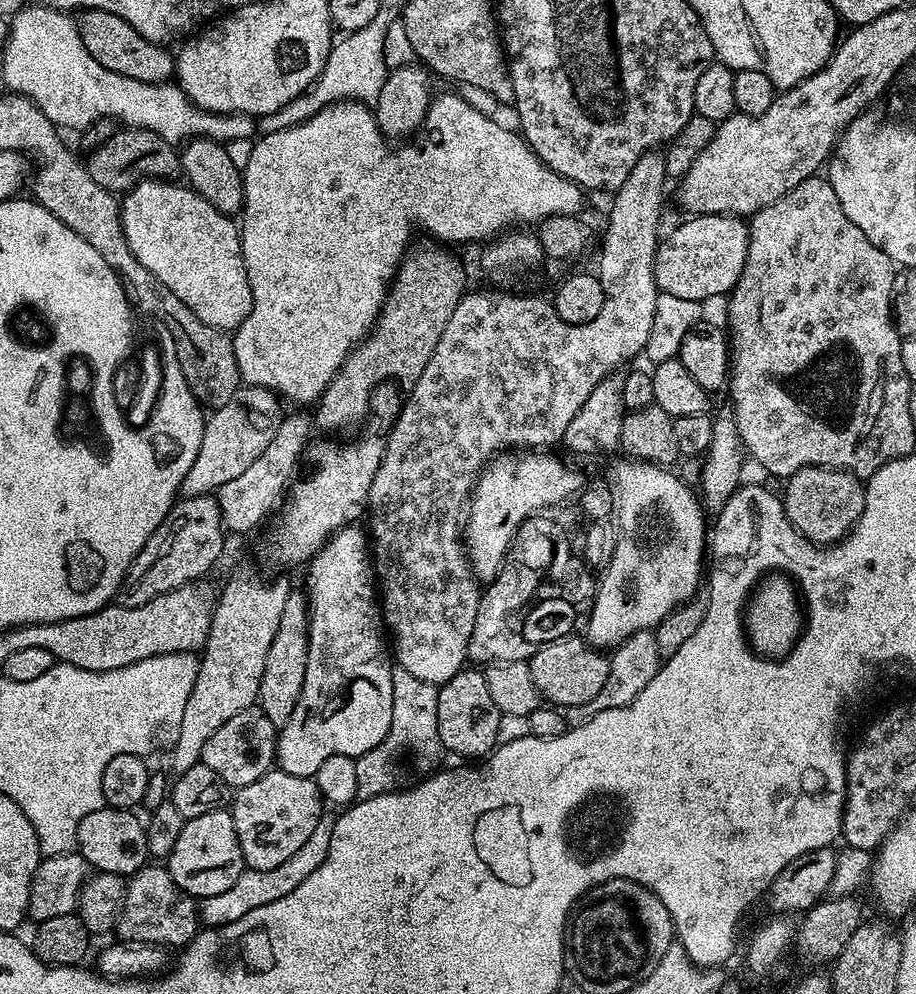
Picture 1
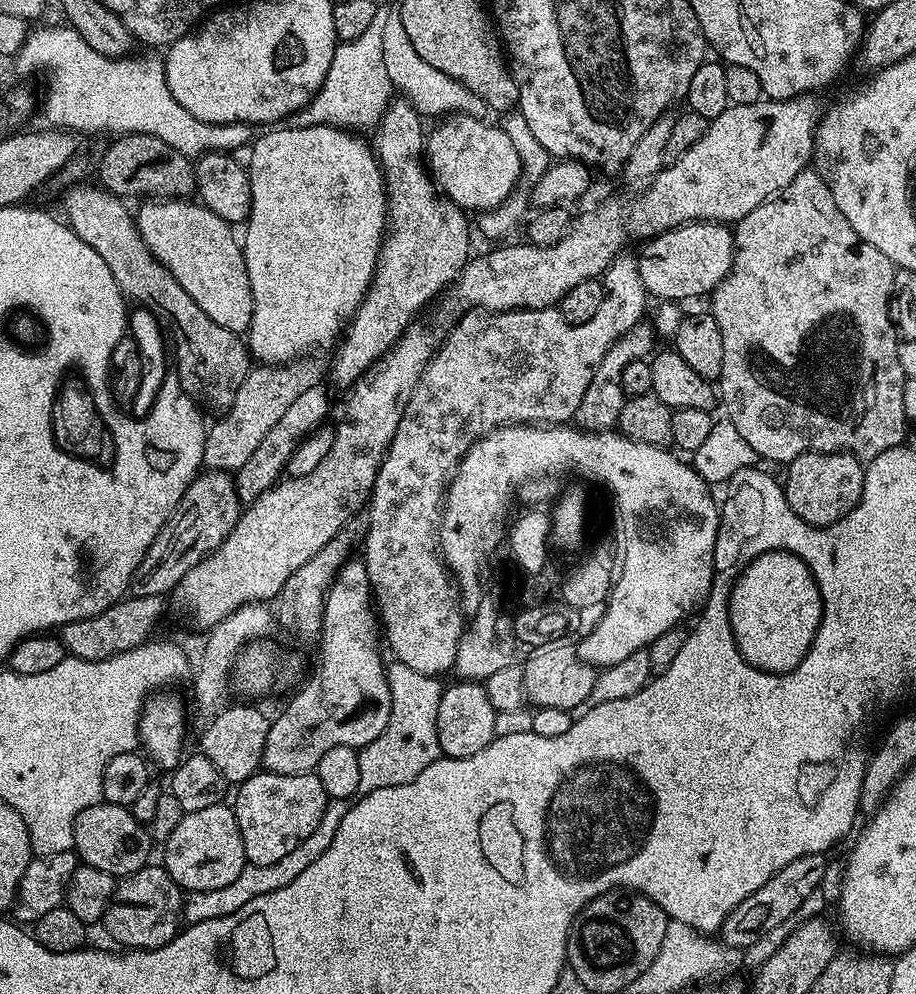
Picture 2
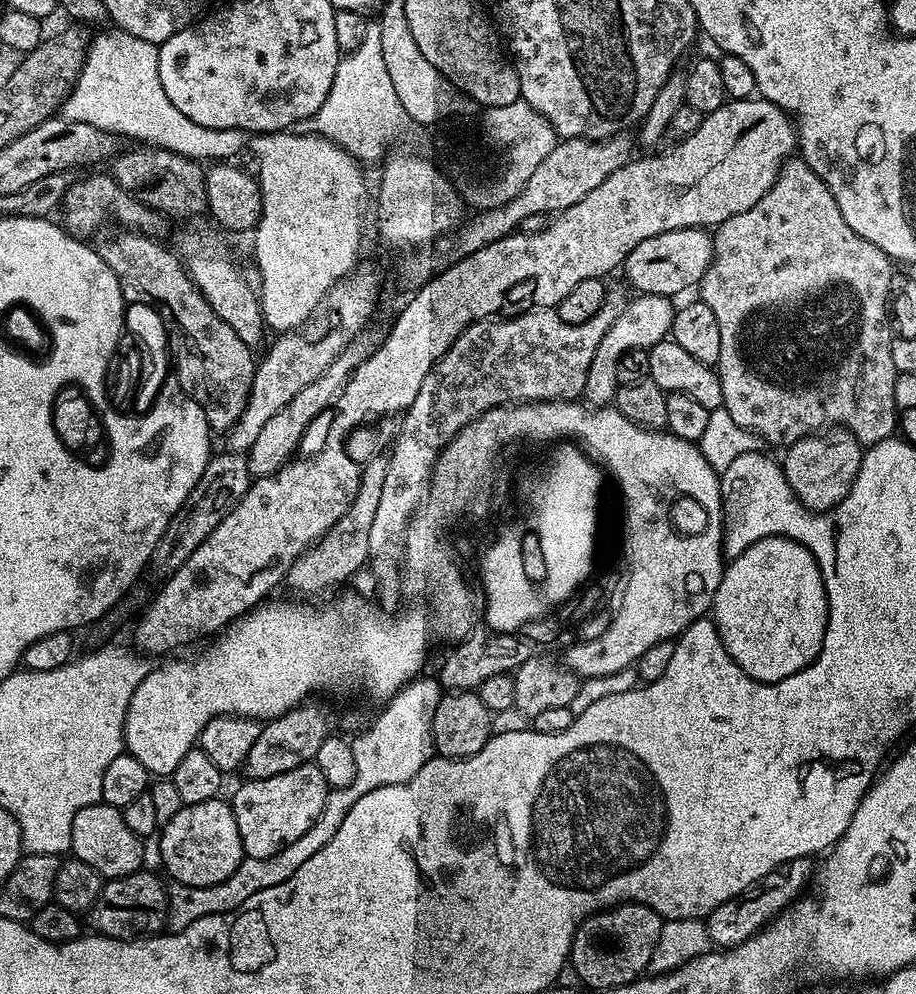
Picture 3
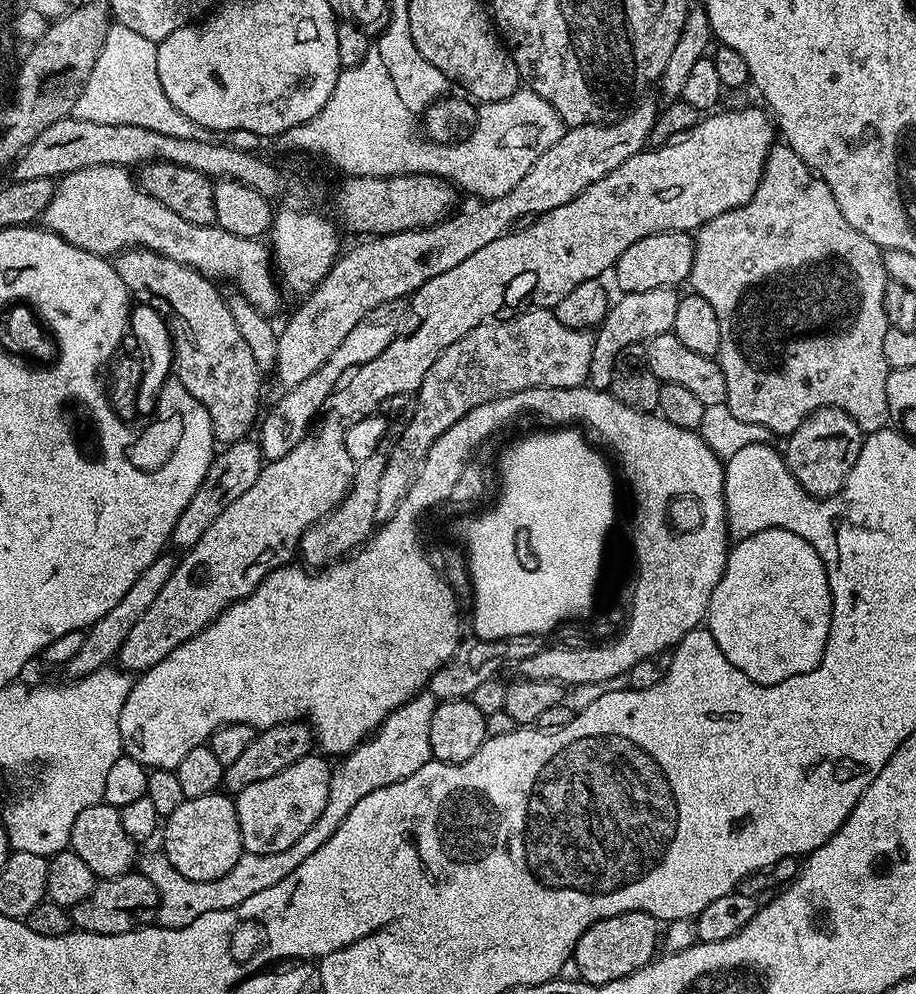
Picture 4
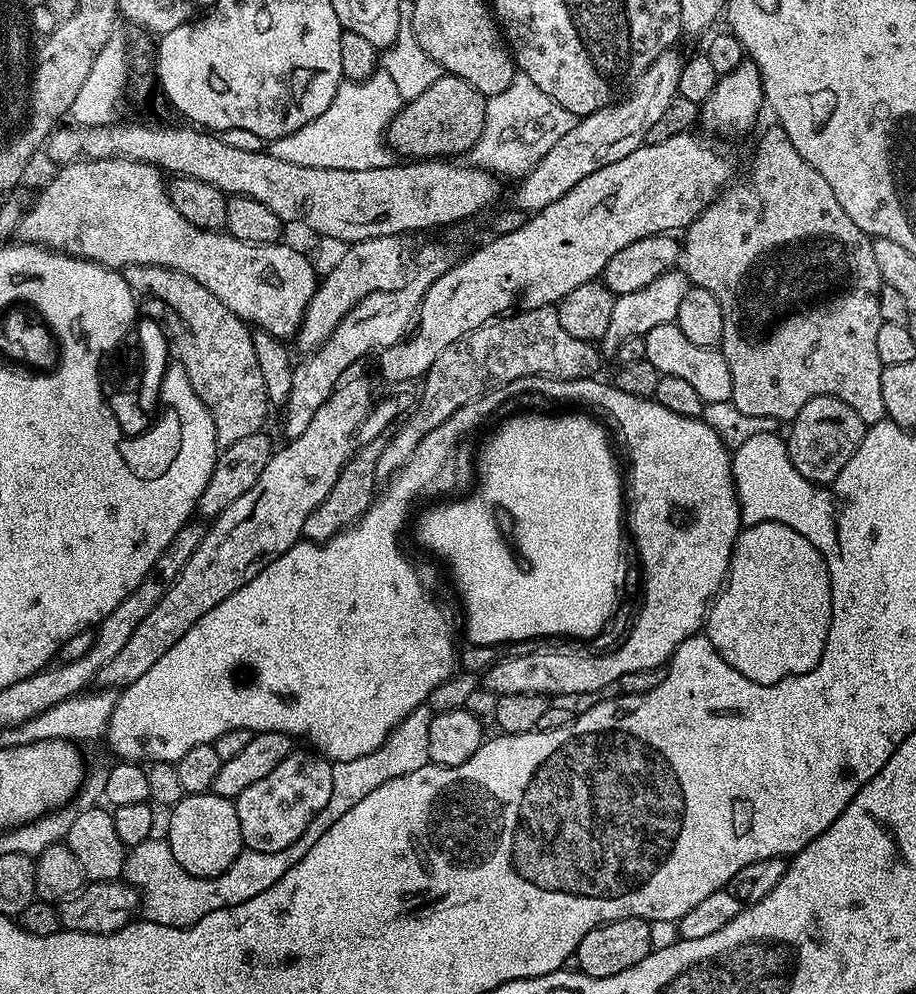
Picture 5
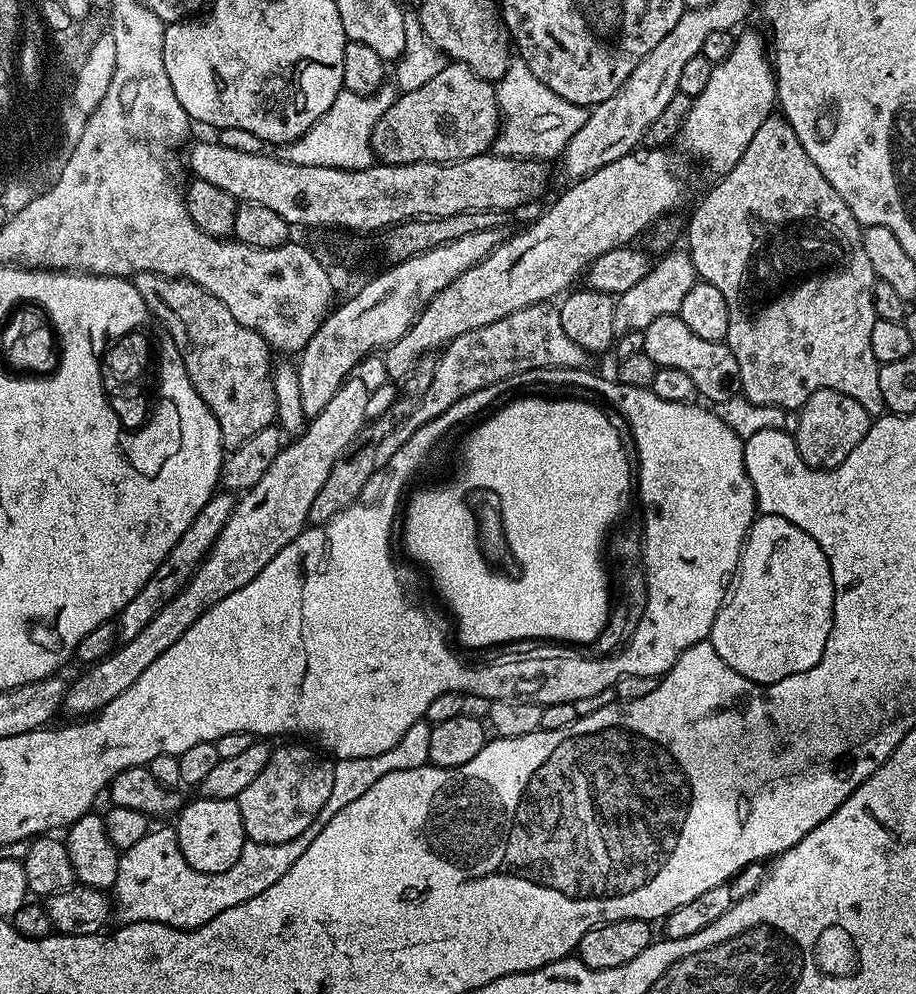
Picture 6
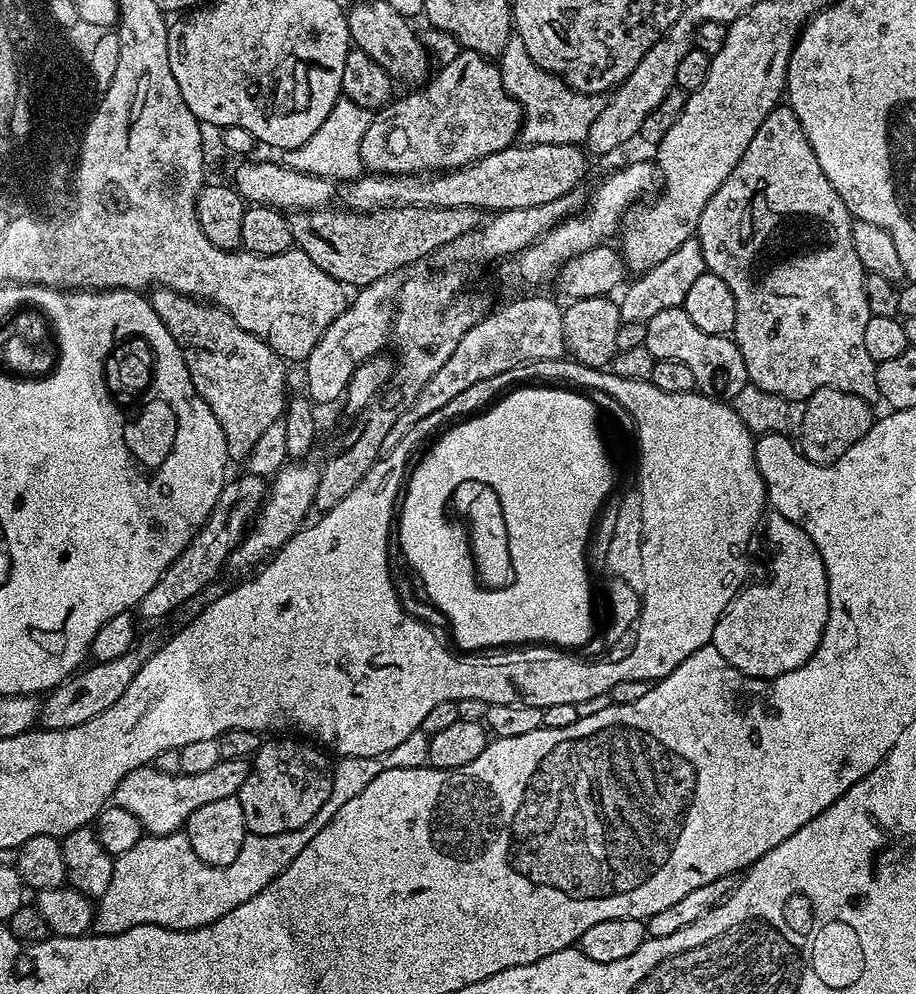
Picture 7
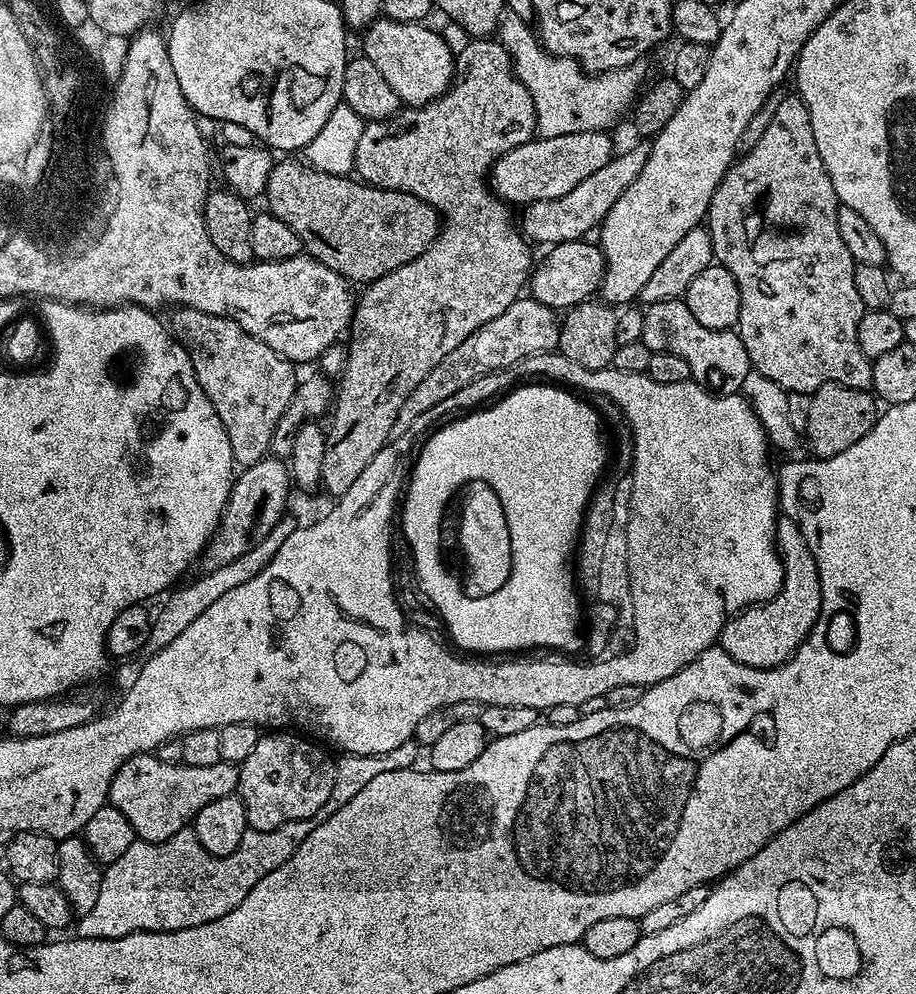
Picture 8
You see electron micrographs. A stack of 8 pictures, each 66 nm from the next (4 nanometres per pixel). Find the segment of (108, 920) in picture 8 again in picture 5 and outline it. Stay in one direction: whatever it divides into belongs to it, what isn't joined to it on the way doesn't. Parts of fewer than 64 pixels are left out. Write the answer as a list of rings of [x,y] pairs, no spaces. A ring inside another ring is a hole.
[[[420,704],[388,735],[386,742],[382,742],[382,746],[378,746],[378,750],[374,750],[370,754],[362,754],[362,758],[354,758],[350,762],[333,763],[330,799],[327,800],[326,806],[322,806],[322,810],[318,810],[318,814],[312,819],[310,826],[306,826],[306,830],[300,835],[298,842],[286,846],[286,850],[278,850],[277,852],[244,850],[241,851],[239,858],[222,874],[195,876],[182,870],[182,866],[178,866],[178,862],[174,862],[174,854],[170,854],[167,839],[160,838],[160,841],[157,839],[155,842],[139,844],[127,849],[124,857],[123,879],[131,884],[140,896],[143,919],[162,926],[189,928],[202,918],[206,918],[206,914],[210,914],[214,910],[238,906],[238,902],[246,902],[250,898],[254,898],[254,894],[262,894],[262,890],[270,890],[270,886],[274,886],[274,882],[278,882],[278,878],[282,878],[282,874],[286,874],[286,870],[290,870],[290,866],[297,864],[306,854],[306,850],[311,850],[314,842],[318,842],[318,838],[322,838],[322,834],[326,834],[326,830],[330,830],[330,826],[334,826],[334,822],[338,822],[338,818],[342,818],[342,814],[346,814],[346,810],[351,810],[357,802],[362,802],[362,798],[366,798],[366,794],[378,790],[378,786],[382,786],[382,782],[390,782],[390,778],[402,778],[402,774],[414,774],[414,770],[422,770],[422,766],[426,766],[430,762],[428,758],[430,754],[430,722],[433,715],[432,709],[427,704]]]

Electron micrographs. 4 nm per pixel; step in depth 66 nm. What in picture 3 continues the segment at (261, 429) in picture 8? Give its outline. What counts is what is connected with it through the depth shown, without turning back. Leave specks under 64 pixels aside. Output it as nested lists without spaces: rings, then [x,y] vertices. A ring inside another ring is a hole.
[[[120,230],[117,236],[112,236],[104,245],[99,245],[98,251],[102,262],[114,270],[114,278],[118,278],[118,286],[122,290],[125,301],[128,304],[145,303],[152,306],[161,315],[162,322],[168,331],[168,346],[170,349],[170,360],[174,365],[174,375],[182,386],[182,390],[206,414],[206,422],[213,433],[226,434],[242,418],[242,410],[246,410],[246,402],[250,394],[250,386],[254,382],[256,373],[257,357],[253,349],[230,328],[214,310],[210,310],[210,302],[202,298],[198,286],[188,277],[188,269],[184,267],[183,261],[171,247],[168,248],[158,241],[152,240],[151,235],[141,234],[136,230]]]

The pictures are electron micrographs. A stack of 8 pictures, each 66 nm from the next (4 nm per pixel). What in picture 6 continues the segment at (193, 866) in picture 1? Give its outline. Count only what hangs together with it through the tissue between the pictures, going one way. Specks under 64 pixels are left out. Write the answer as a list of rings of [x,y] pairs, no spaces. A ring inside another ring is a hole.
[[[201,795],[199,799],[192,800],[189,804],[187,801],[175,817],[177,820],[174,821],[174,827],[182,858],[186,858],[186,862],[190,862],[194,870],[202,870],[206,874],[225,872],[230,870],[230,866],[234,866],[234,862],[238,862],[238,854],[242,854],[242,846],[246,842],[242,814],[235,800],[205,795]]]

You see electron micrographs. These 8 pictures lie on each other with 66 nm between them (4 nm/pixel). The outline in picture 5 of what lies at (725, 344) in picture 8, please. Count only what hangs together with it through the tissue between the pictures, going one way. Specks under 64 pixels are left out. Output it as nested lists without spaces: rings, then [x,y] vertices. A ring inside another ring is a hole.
[[[674,322],[654,326],[654,330],[647,332],[643,338],[646,342],[644,359],[662,376],[673,376],[691,382],[695,392],[702,394],[705,404],[731,401],[734,378],[730,378],[730,366],[719,348],[694,346],[694,342],[690,342],[690,338],[686,338],[686,334],[682,334],[682,330]]]

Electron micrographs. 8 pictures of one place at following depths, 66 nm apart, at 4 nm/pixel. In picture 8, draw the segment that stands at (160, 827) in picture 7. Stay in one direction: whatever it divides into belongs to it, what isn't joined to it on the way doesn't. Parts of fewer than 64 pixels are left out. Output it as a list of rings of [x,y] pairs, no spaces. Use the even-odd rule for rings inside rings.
[[[154,754],[131,756],[116,772],[108,791],[111,804],[134,826],[137,837],[157,844],[196,819],[198,810],[211,800],[233,795],[240,786],[240,769],[235,764],[219,763],[214,766],[190,766],[183,762],[172,764]]]

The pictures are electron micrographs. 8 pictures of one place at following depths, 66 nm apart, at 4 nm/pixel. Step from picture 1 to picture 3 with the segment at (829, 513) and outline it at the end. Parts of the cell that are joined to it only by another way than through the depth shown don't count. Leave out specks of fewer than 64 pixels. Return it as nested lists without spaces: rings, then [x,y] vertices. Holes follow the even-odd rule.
[[[839,426],[829,427],[810,436],[803,436],[798,442],[787,445],[788,452],[782,459],[782,467],[786,474],[786,482],[790,482],[790,490],[810,509],[811,512],[828,512],[831,508],[836,508],[846,494],[850,494],[854,478],[860,469],[860,457],[862,455],[862,445],[852,437],[852,433],[846,428]]]

